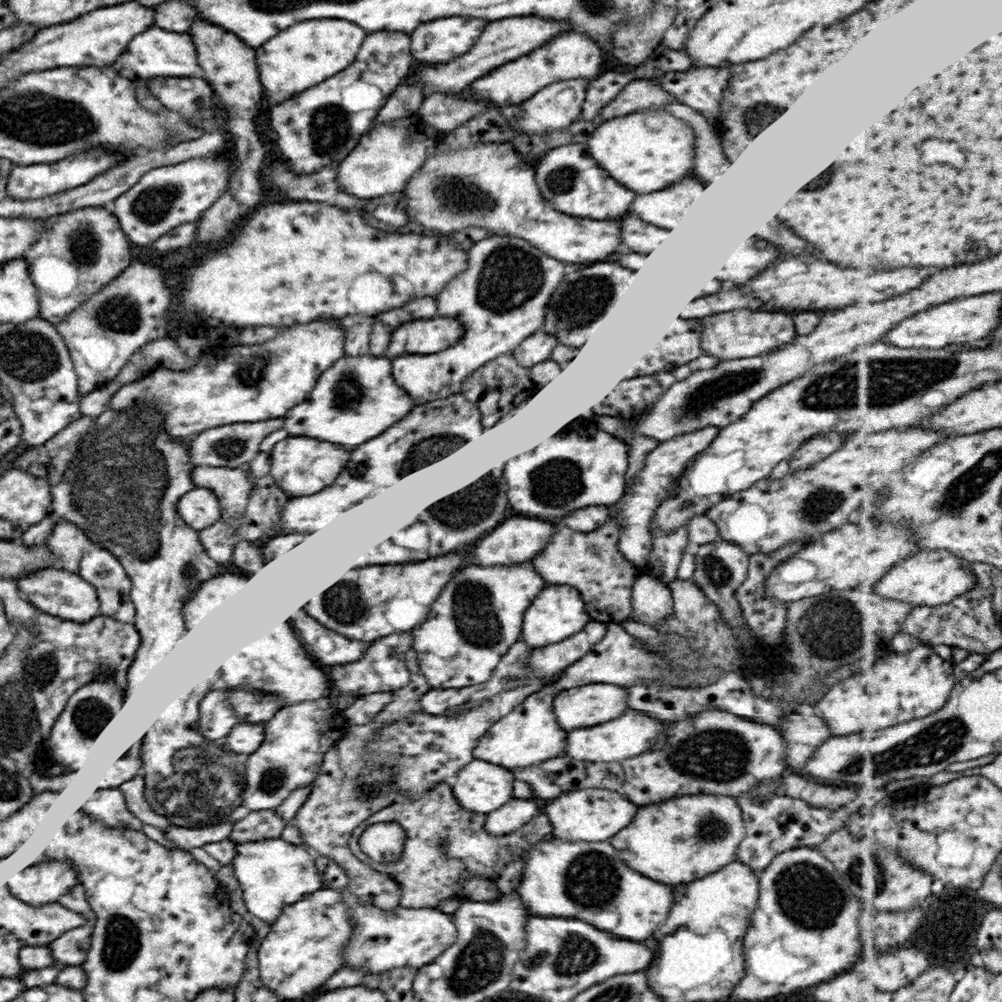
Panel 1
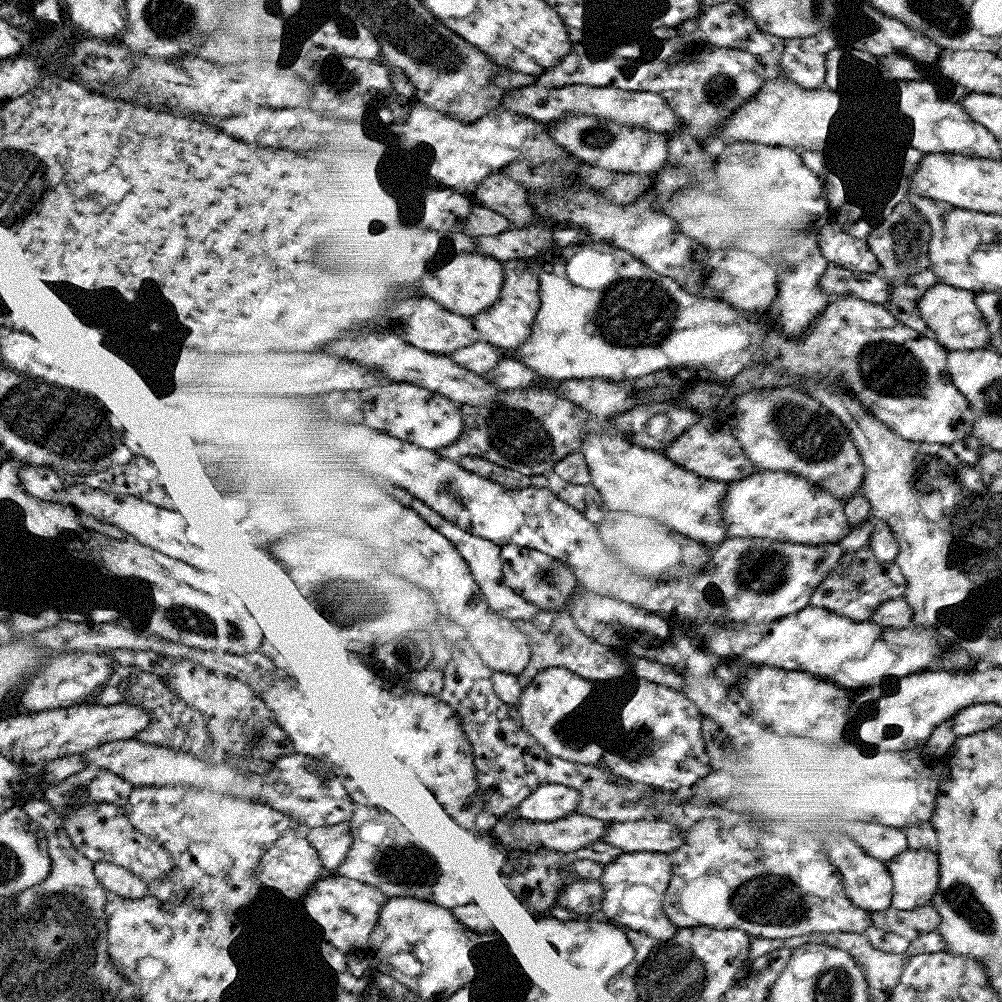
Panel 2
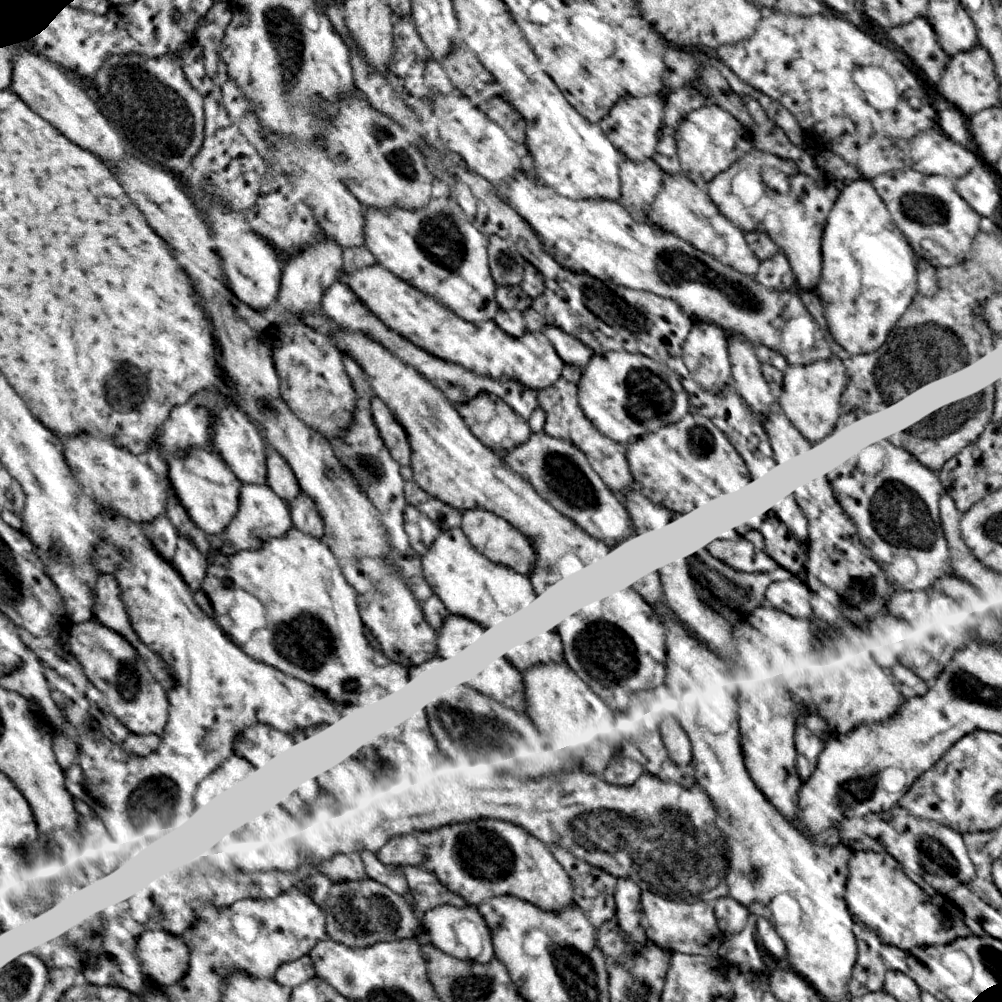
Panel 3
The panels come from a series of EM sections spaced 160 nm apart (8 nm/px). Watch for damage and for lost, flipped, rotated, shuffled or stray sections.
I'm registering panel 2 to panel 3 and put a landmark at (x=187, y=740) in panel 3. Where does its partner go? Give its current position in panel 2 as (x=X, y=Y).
(x=689, y=160)

